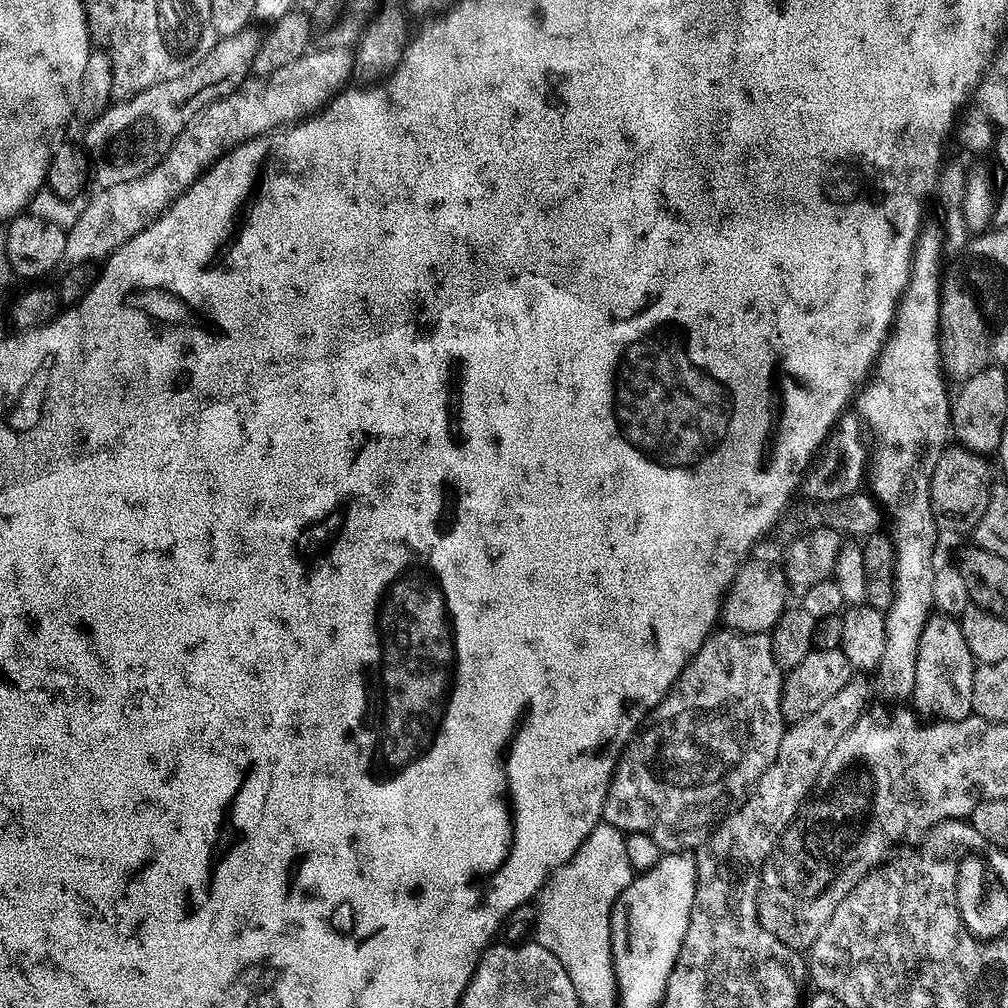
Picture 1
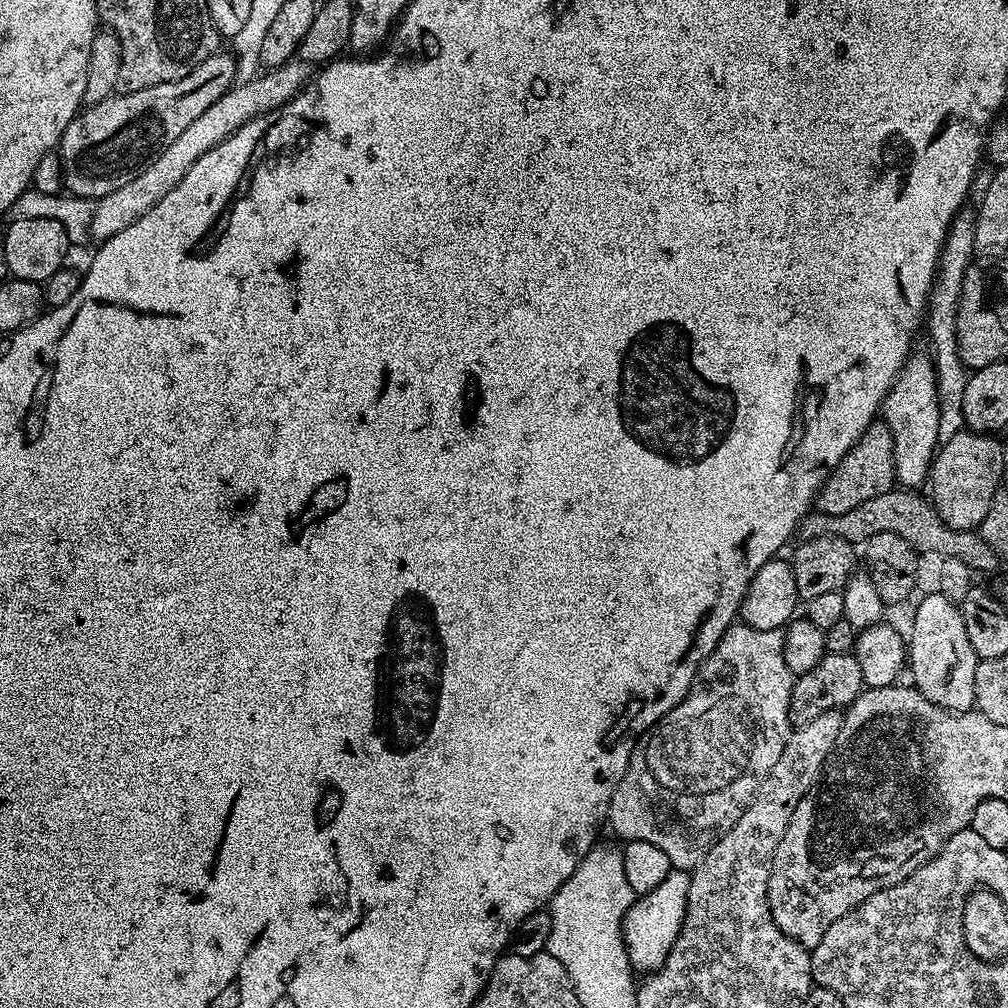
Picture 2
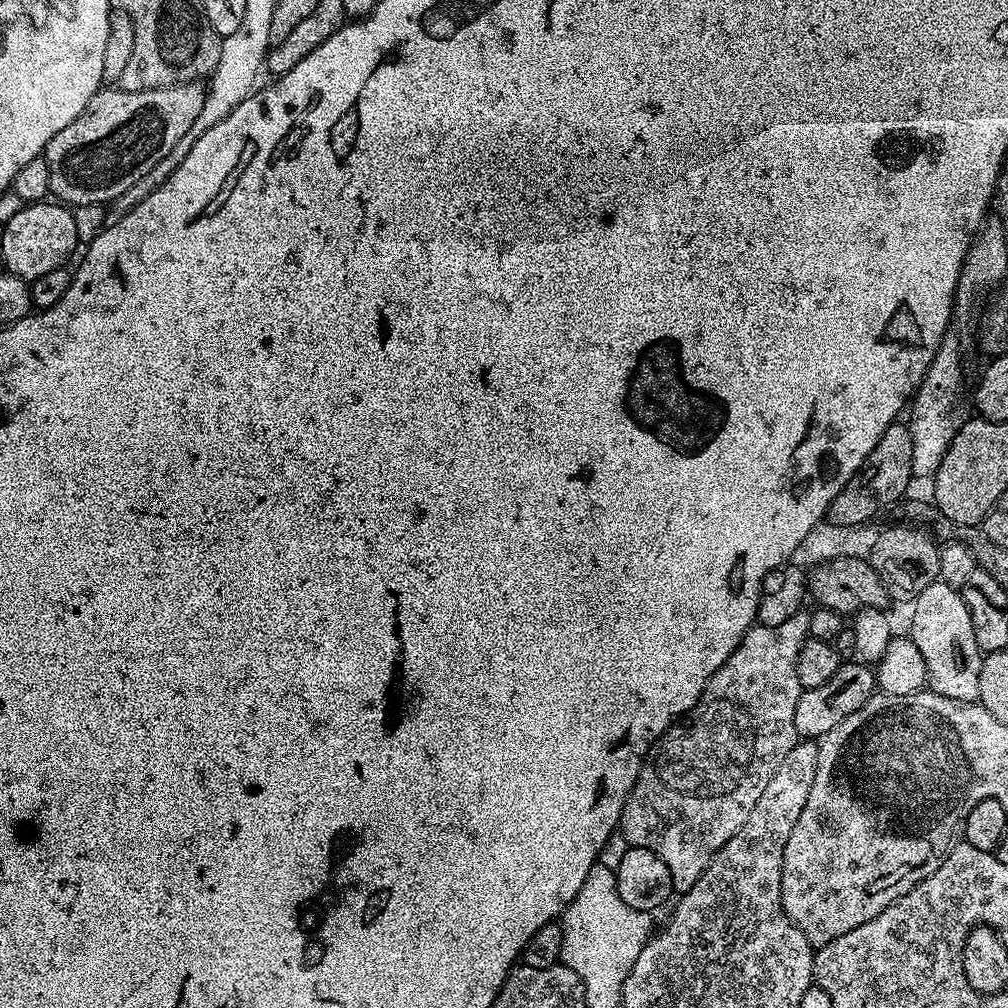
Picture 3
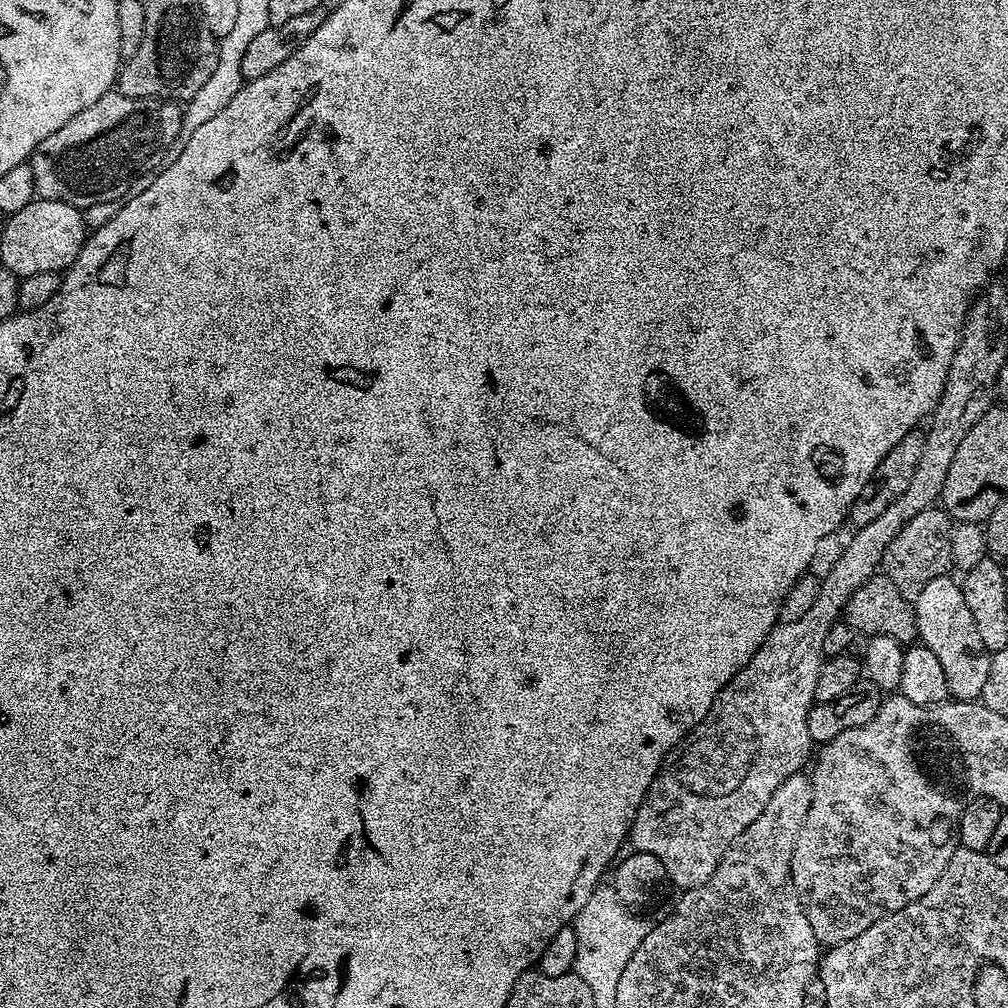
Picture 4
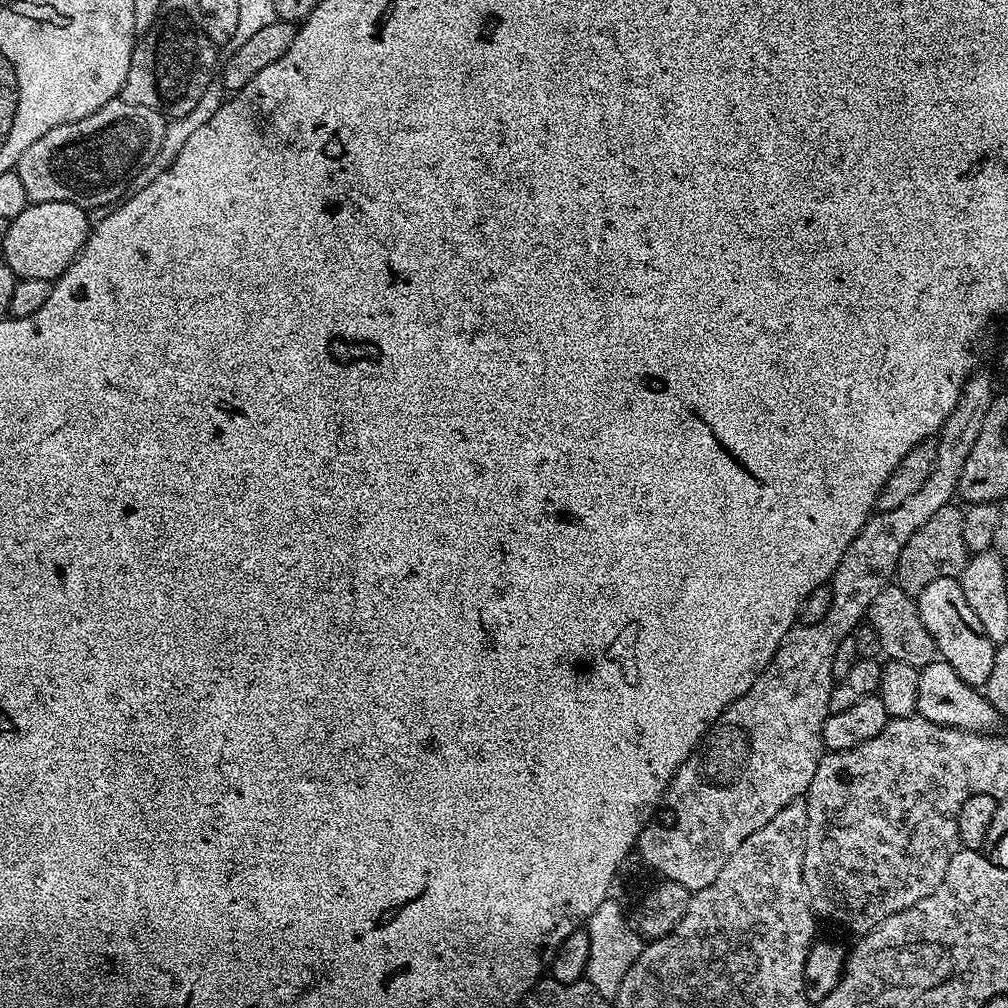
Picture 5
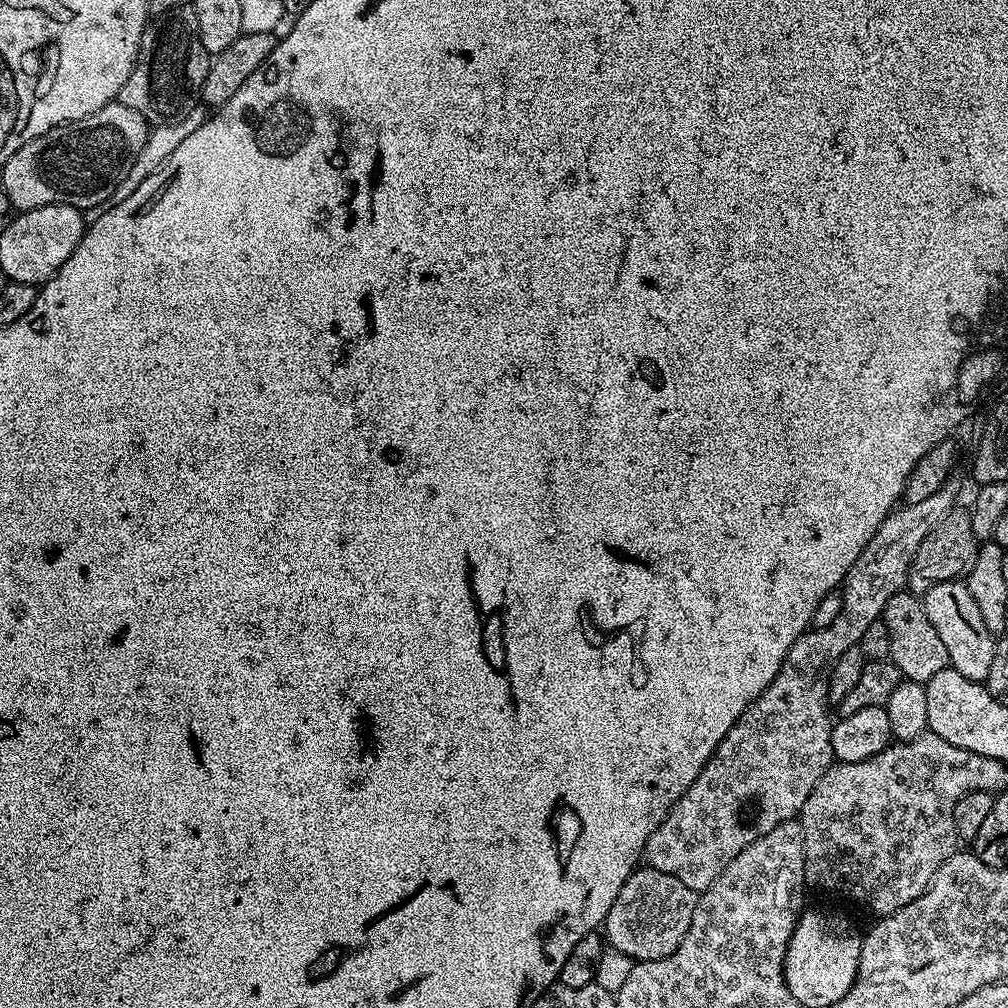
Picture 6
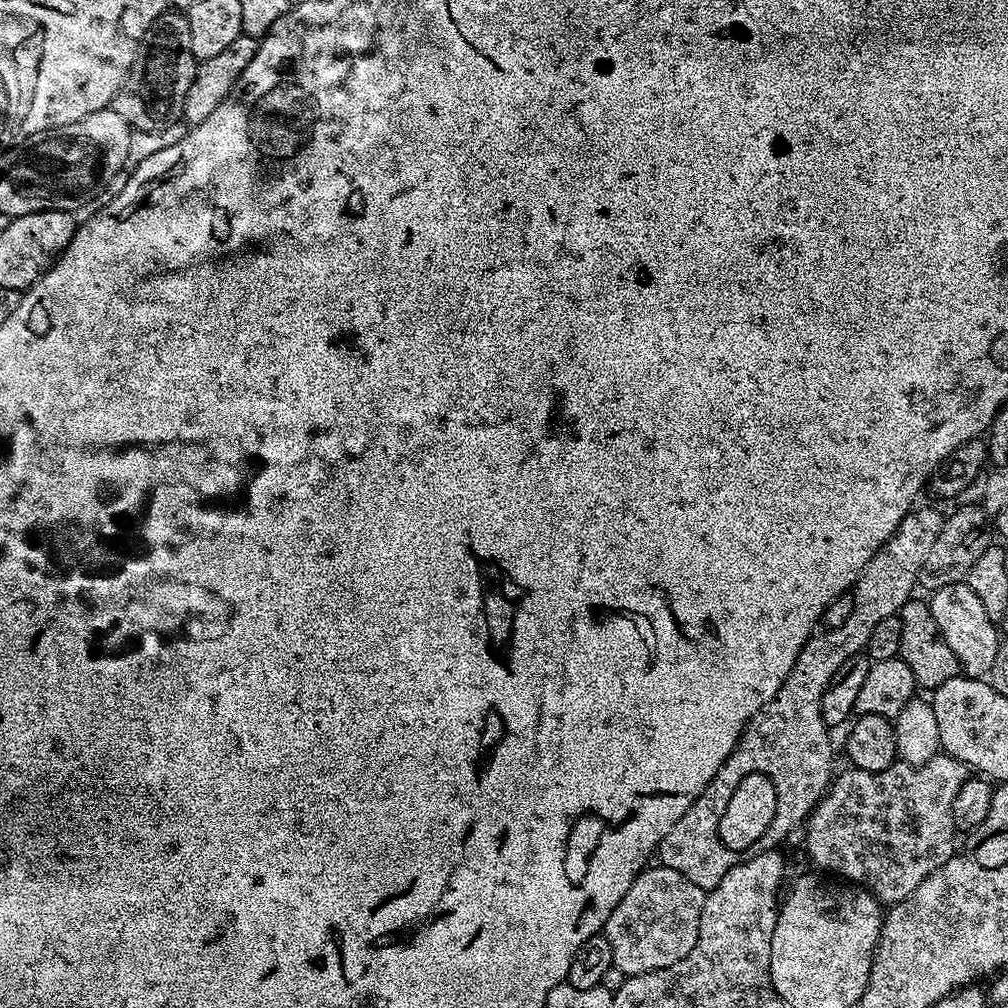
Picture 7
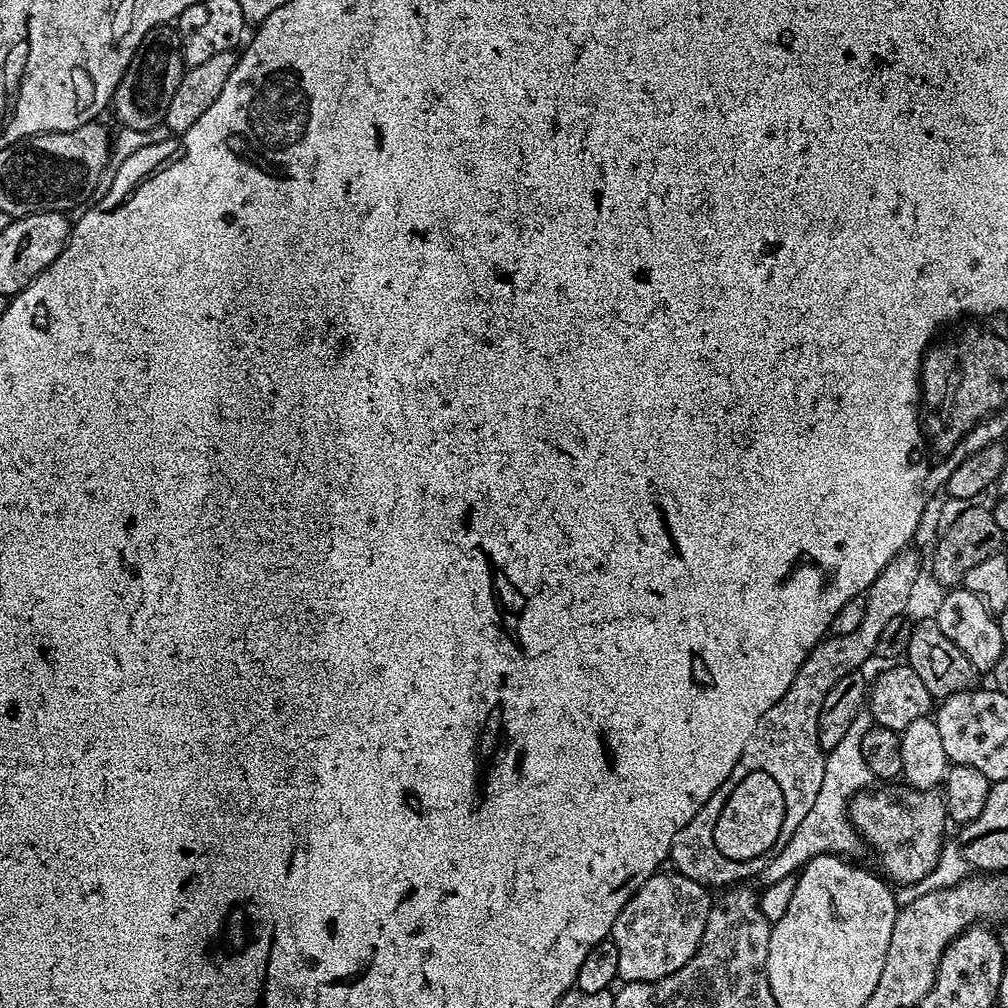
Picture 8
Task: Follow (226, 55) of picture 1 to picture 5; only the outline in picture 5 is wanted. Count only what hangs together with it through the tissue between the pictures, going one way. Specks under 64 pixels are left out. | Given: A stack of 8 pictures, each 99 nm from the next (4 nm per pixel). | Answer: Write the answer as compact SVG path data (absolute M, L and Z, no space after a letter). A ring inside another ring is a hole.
M117 98L78 122L42 134L18 158L14 171L22 178L22 186L33 204L57 200L85 210L115 205L125 199L126 181L137 176L158 154L167 129L168 120L158 110L130 106L130 102Z

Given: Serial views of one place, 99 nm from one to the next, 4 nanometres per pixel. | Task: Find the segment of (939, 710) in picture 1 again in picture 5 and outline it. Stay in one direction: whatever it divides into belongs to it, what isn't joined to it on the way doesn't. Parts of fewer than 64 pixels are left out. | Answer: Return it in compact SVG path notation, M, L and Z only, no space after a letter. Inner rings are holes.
M938 578L938 582L930 582L915 597L918 610L922 614L922 623L930 630L930 638L934 638L939 659L954 666L954 674L962 678L972 688L983 689L990 678L990 670L994 670L994 654L997 645L986 638L986 630L978 622L974 610L966 606L966 594L962 594L959 579Z

